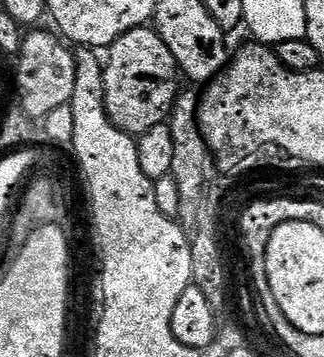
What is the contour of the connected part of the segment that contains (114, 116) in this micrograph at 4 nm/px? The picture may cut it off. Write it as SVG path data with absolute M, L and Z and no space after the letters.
M148 26L131 29L107 49L107 58L104 58L103 90L104 103L106 104L108 118L115 126L126 131L127 134L139 136L145 134L150 128L167 121L172 104L180 93L178 80L180 81L179 66L174 60L170 48L166 47L165 41L160 34Z

